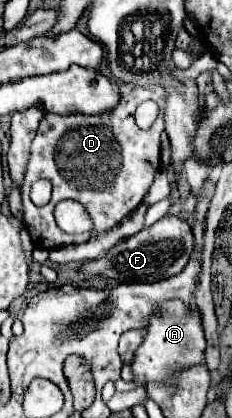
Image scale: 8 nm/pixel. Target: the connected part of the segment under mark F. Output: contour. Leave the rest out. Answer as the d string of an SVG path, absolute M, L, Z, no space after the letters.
M168 214L162 220L154 222L150 228L144 228L138 234L126 238L124 242L112 246L102 258L84 262L80 270L116 282L158 282L182 272L182 268L190 260L192 250L194 250L194 236L190 224L182 218Z

